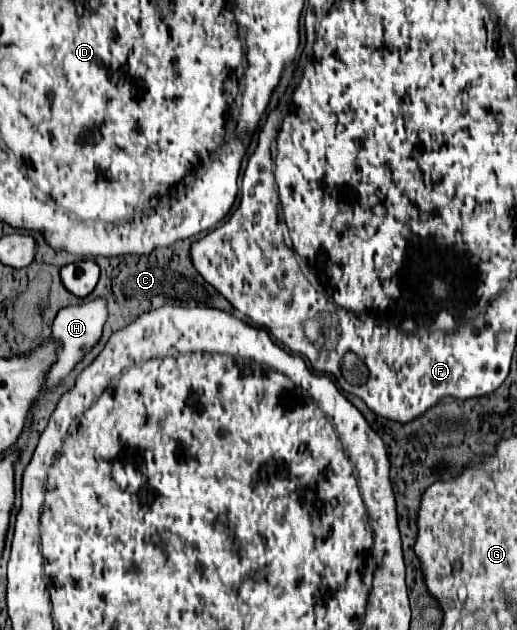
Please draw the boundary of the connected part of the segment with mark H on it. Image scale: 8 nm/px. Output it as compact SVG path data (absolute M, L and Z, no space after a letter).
M102 298L90 302L90 304L78 304L78 306L68 306L68 308L62 308L56 318L54 318L54 324L52 324L52 338L58 340L62 346L56 350L56 362L50 366L48 370L48 376L46 376L46 382L48 382L48 388L60 384L60 380L74 368L76 362L82 360L84 356L84 350L92 350L96 346L96 342L100 340L102 336L102 326L106 322L106 302Z

